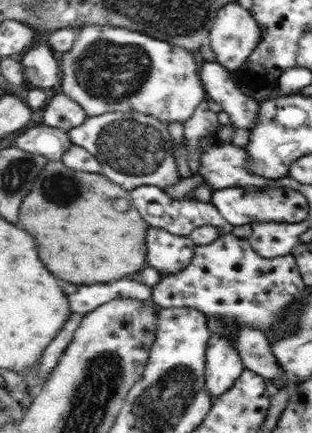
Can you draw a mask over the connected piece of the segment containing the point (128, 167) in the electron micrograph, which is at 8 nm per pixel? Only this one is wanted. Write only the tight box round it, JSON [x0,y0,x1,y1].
[67,110,187,191]

